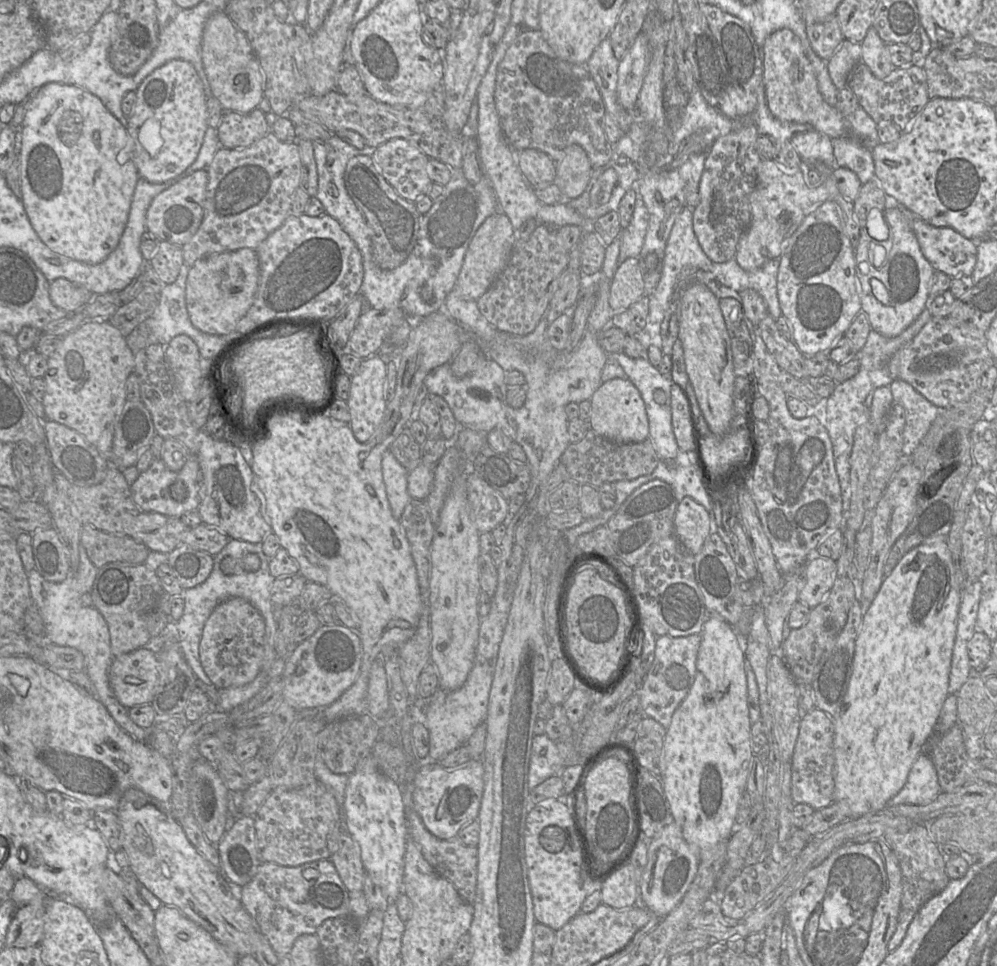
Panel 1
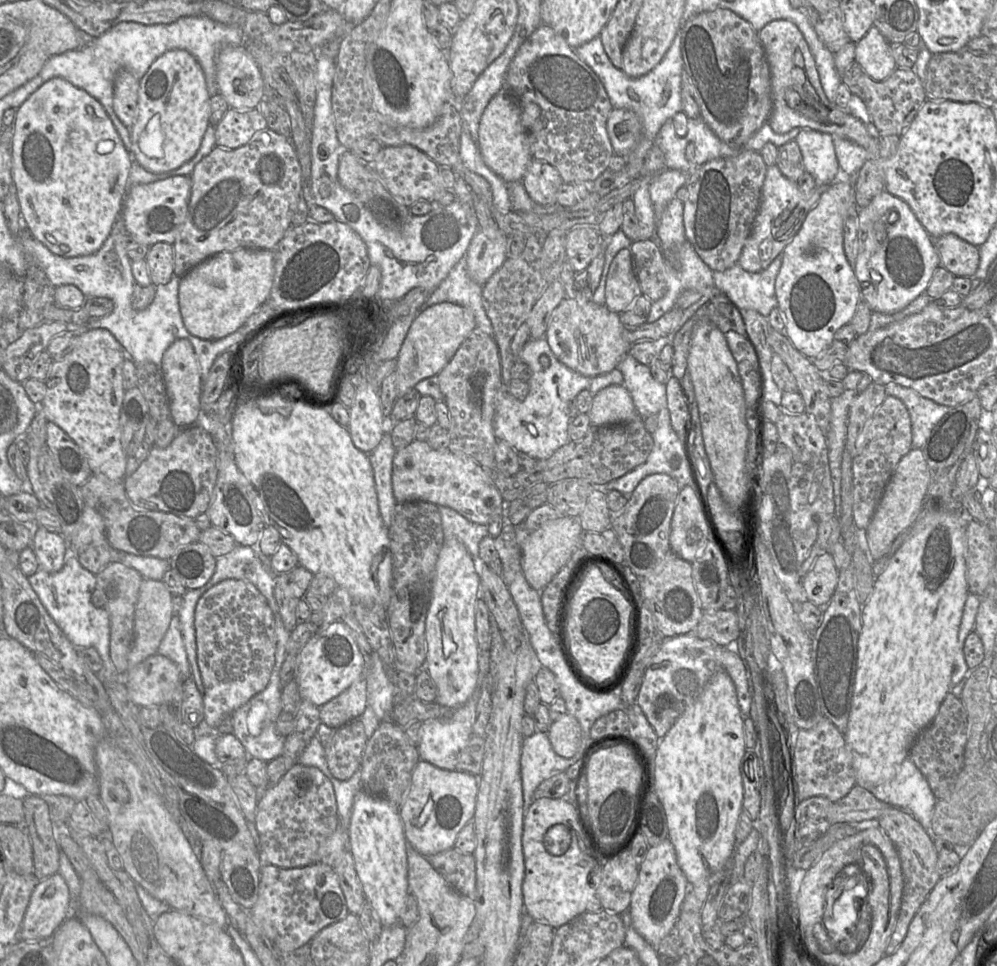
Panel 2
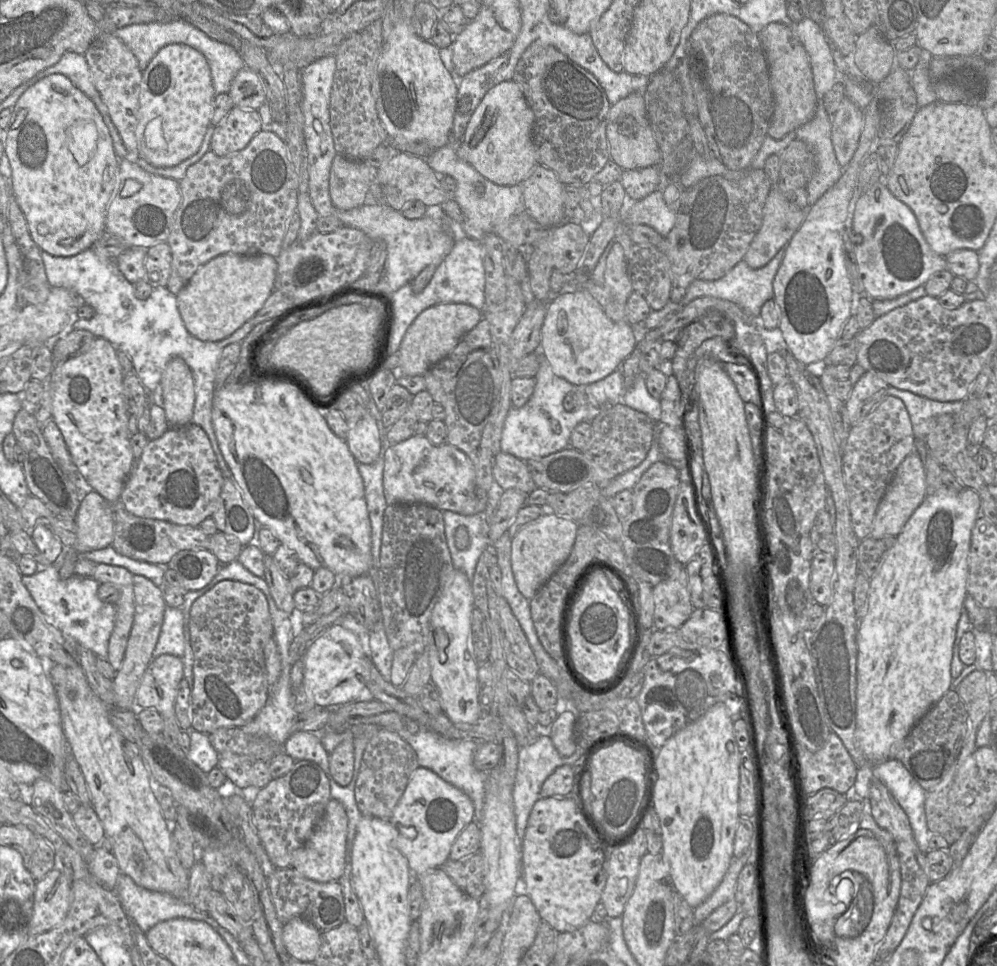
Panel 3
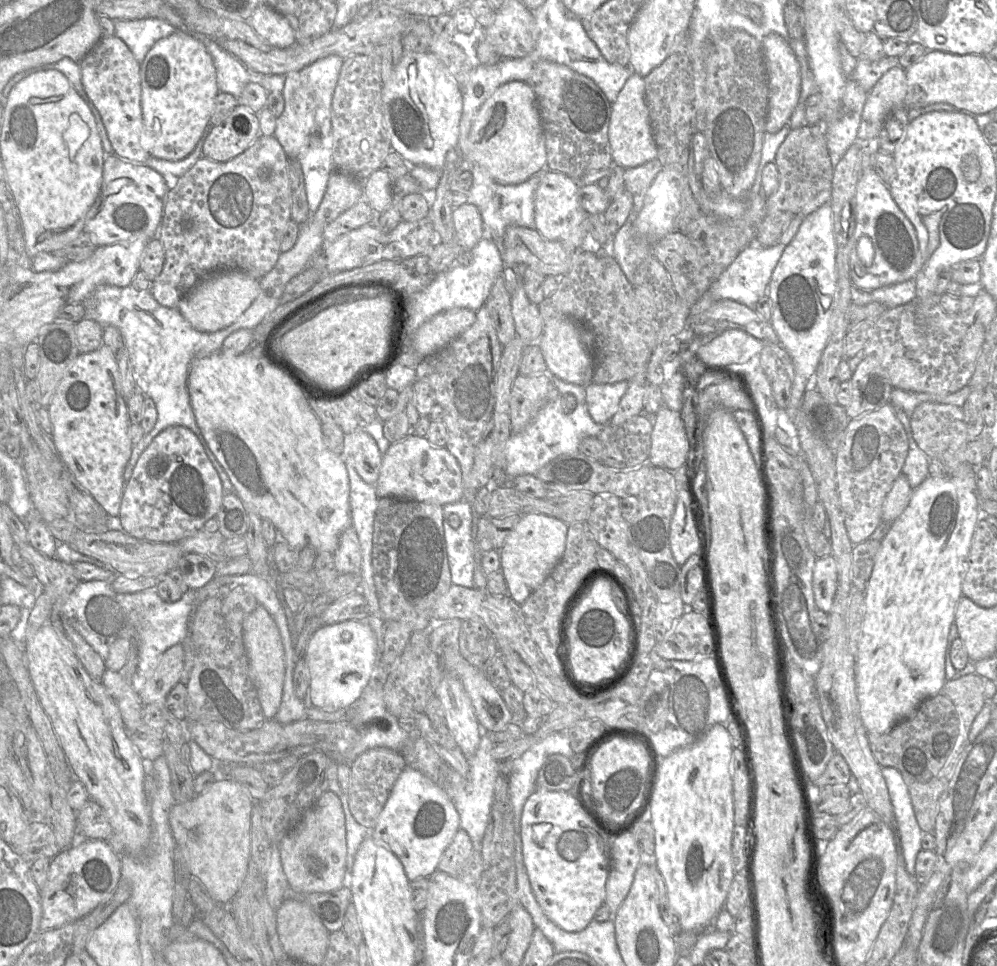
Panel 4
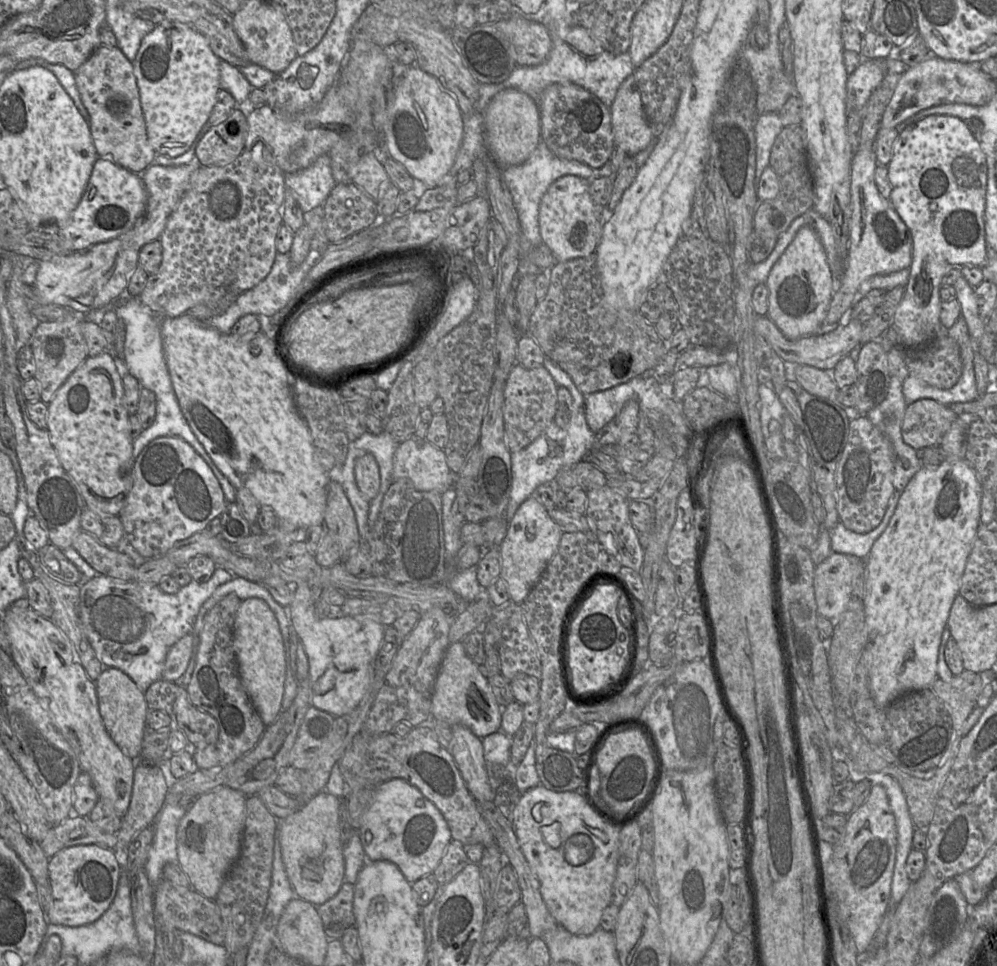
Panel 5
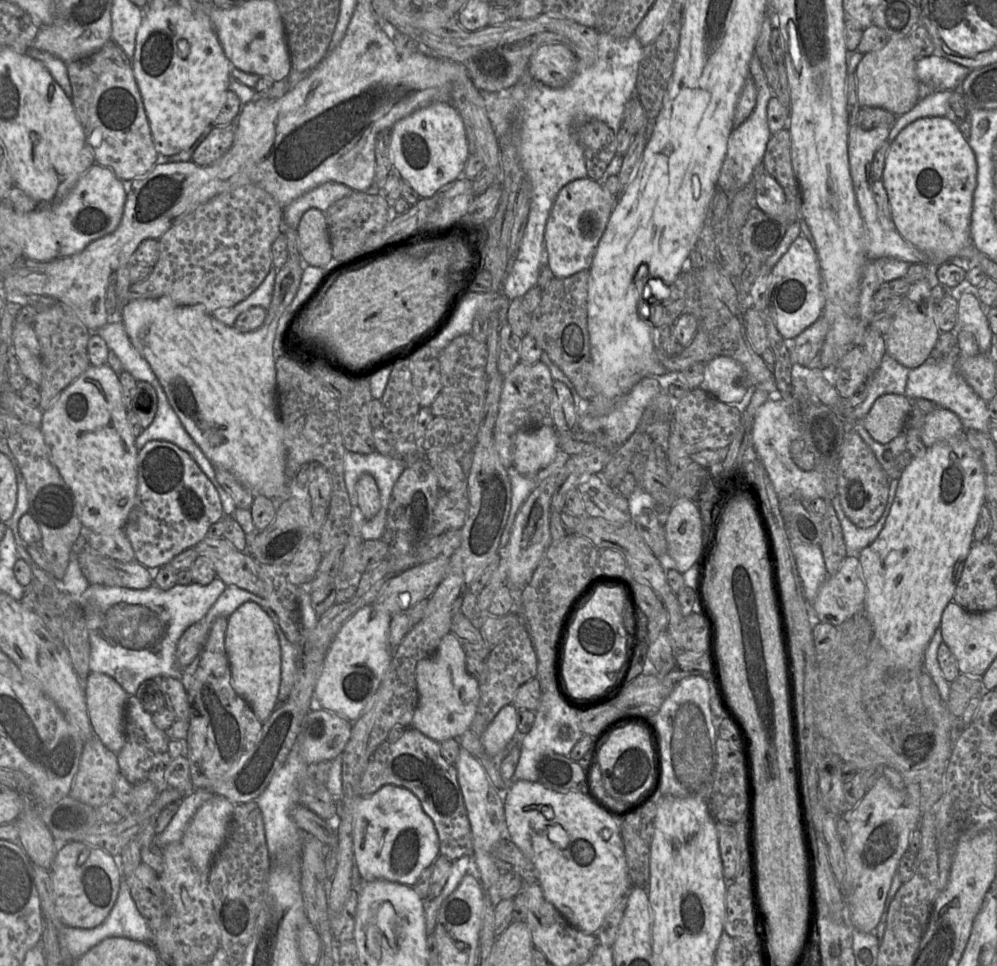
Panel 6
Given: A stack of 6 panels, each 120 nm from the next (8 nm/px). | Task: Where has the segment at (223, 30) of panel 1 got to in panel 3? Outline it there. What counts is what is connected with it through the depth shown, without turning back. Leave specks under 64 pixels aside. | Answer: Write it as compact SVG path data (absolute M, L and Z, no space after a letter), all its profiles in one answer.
M247 67L236 74L228 94L235 107L242 109L258 110L267 101L260 78Z

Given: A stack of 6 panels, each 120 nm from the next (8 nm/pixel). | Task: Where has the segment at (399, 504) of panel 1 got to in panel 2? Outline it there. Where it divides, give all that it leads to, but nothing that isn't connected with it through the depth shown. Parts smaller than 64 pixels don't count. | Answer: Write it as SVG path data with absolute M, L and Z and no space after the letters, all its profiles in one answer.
M385 432L378 446L368 454L373 470L380 515L387 529L391 525L397 505L392 487L392 469L395 453L396 450L392 444L391 435L389 432Z

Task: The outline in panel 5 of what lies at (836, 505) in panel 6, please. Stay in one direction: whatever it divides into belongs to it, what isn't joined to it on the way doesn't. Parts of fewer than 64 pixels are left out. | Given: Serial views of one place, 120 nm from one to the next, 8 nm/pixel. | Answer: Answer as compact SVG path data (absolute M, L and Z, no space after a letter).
M898 490L894 491L889 499L881 523L868 533L855 533L845 528L841 522L838 522L835 528L831 531L830 545L832 552L866 559L874 542L888 526L898 504L900 493L901 492Z

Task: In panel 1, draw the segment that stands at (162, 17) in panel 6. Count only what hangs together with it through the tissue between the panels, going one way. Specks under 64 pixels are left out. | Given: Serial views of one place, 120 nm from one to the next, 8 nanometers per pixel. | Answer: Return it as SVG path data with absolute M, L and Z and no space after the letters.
M170 60L149 74L136 89L136 102L128 118L128 142L122 153L129 154L141 178L151 183L163 183L178 177L197 158L208 128L207 97L202 81L193 65L187 61Z

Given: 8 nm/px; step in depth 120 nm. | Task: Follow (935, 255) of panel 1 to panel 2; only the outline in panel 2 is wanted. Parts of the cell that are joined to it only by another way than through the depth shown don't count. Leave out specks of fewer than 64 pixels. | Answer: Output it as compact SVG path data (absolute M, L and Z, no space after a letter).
M954 234L942 235L933 241L939 254L940 266L955 277L974 276L980 261L979 247Z

